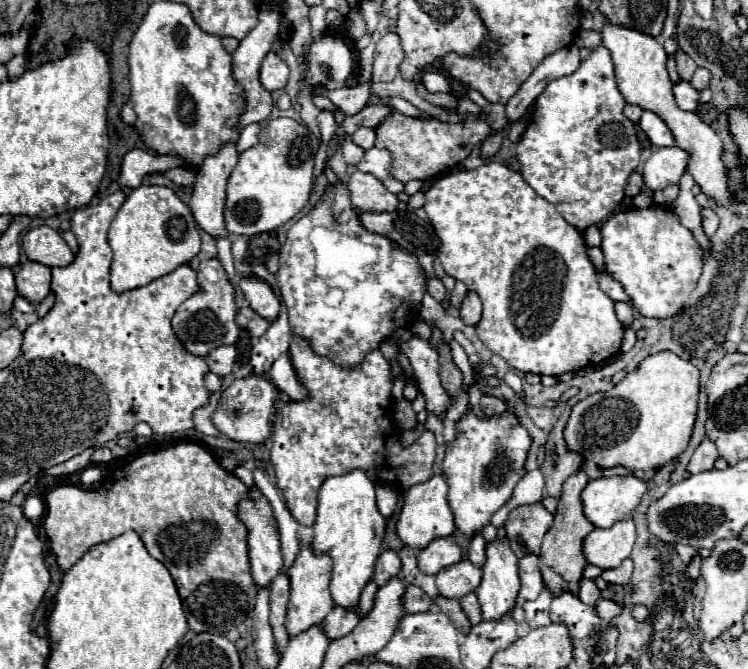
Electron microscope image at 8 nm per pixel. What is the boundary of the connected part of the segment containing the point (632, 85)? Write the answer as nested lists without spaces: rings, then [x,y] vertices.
[[[604,19],[602,45],[610,51],[616,69],[616,83],[626,103],[654,111],[672,131],[676,145],[690,155],[688,171],[692,173],[694,181],[702,187],[702,193],[714,197],[718,203],[728,203],[732,199],[732,193],[728,191],[726,165],[722,163],[722,141],[712,131],[712,127],[706,125],[696,113],[682,111],[676,105],[672,95],[672,81],[666,71],[666,51],[660,39],[648,37],[646,33],[636,33],[636,29],[628,29],[624,25],[612,25],[610,21]]]

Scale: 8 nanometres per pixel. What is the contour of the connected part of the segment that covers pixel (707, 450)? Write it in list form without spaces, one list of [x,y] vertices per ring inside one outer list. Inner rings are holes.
[[[706,437],[698,449],[692,453],[692,459],[688,463],[688,471],[690,473],[702,473],[702,471],[710,471],[714,467],[714,461],[718,459],[718,451],[716,445]]]

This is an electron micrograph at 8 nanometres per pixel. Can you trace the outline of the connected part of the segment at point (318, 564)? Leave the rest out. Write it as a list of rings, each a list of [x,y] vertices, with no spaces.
[[[300,547],[300,555],[294,561],[294,565],[288,569],[288,577],[290,577],[290,601],[288,601],[288,615],[286,615],[286,631],[288,637],[296,637],[298,633],[310,629],[312,625],[318,625],[328,611],[334,607],[334,601],[330,597],[330,577],[332,577],[332,559],[328,555],[316,557],[312,553],[312,547]]]

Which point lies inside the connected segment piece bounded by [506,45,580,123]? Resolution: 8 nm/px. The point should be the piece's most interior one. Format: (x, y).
(565, 61)

